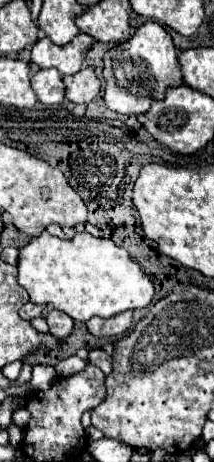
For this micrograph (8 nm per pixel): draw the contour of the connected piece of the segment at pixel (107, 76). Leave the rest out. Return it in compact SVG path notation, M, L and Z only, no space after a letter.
M146 22L130 40L116 44L104 54L102 78L106 84L106 106L120 114L146 114L152 102L164 100L168 88L184 84L178 64L178 50L172 42L172 36L156 22Z

